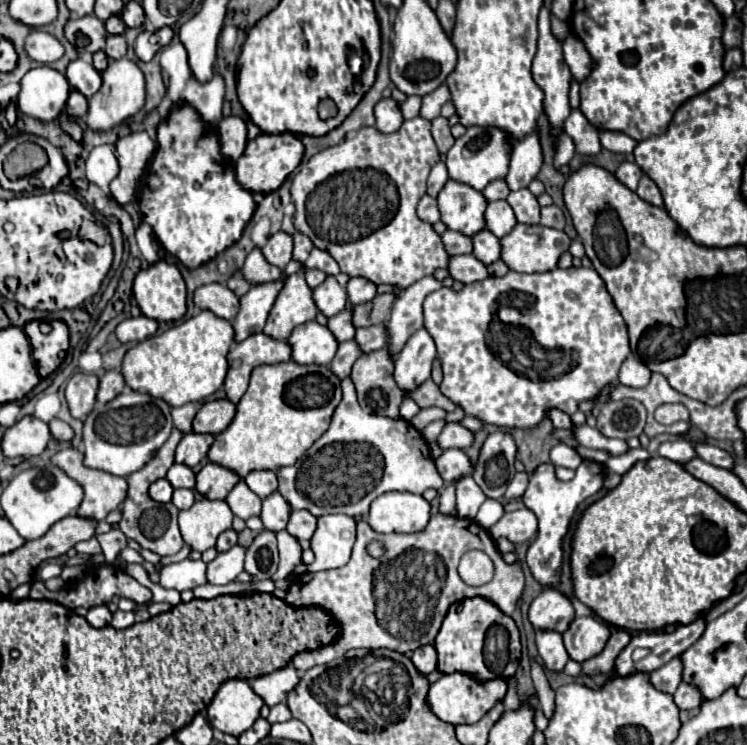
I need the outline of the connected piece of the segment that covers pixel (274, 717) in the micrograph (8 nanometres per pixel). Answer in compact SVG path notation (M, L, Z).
M279 703L279 705L275 705L275 707L271 709L271 713L269 713L267 721L269 721L269 723L273 723L273 721L287 721L289 717L291 717L289 707L287 707L285 703Z

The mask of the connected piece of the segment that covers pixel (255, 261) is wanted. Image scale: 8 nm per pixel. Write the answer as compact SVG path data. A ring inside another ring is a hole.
M255 247L247 259L245 259L245 265L243 265L243 271L245 271L245 279L253 285L257 283L269 283L269 281L275 281L281 277L281 269L279 267L273 267L263 255L261 255L261 249Z

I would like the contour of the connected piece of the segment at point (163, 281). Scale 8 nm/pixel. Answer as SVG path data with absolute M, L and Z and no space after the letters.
M163 259L137 273L133 295L141 313L155 321L179 321L187 311L185 281L179 269Z

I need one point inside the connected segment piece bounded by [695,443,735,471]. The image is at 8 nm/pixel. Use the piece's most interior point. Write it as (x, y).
(707, 452)

